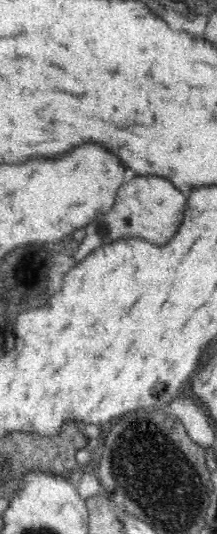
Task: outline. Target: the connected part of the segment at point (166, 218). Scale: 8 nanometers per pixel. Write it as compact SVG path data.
M142 176L124 184L118 192L114 206L106 213L101 213L84 228L86 237L80 243L78 251L72 253L78 264L88 254L108 242L126 238L142 238L152 244L166 244L174 238L182 224L186 210L186 196L166 178L160 176Z

